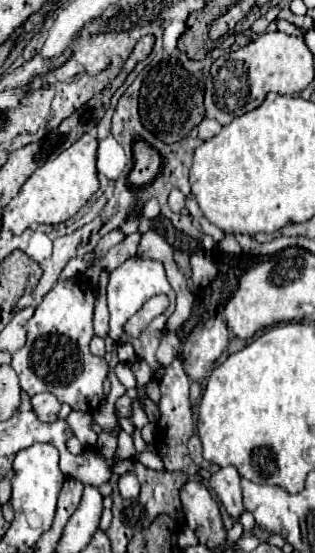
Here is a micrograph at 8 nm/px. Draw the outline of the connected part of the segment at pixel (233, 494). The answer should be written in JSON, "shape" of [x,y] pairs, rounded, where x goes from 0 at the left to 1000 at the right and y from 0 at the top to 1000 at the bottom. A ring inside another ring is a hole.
{"shape":[[[717,843],[717,846],[692,850],[667,864],[667,882],[692,893],[698,908],[711,911],[717,926],[730,929],[730,937],[756,940],[768,933],[768,926],[775,926],[756,850],[743,843]]]}

